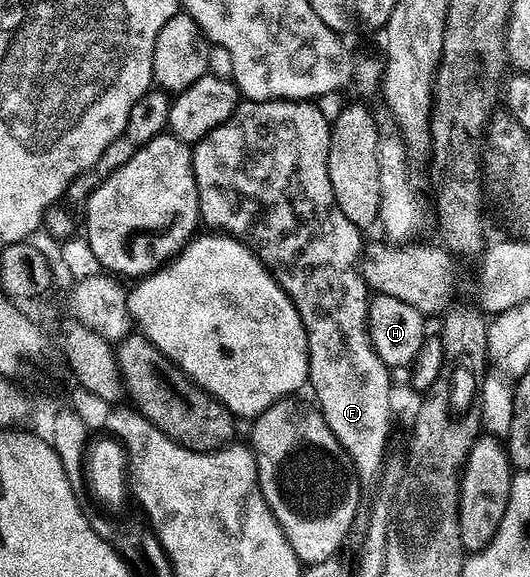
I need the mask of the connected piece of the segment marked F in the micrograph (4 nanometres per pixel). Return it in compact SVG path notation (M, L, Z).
M249 99L246 101L240 101L235 106L235 114L231 115L220 125L217 129L213 129L209 132L200 143L194 144L191 160L193 161L193 173L195 174L195 180L197 181L197 197L199 198L199 217L204 228L210 229L215 233L222 233L230 235L232 239L242 240L244 237L246 242L249 244L252 251L255 252L255 256L261 260L264 267L267 268L267 272L273 276L279 283L279 288L287 294L291 299L291 303L297 309L297 313L301 317L301 325L305 325L305 333L307 334L307 377L309 380L309 388L315 394L314 402L317 404L319 411L325 417L325 421L329 425L329 429L333 429L333 433L339 441L341 441L343 448L350 454L351 460L355 462L355 471L359 474L359 482L364 488L371 487L379 479L379 473L383 469L383 457L387 453L387 437L391 433L391 375L392 372L384 365L381 361L381 357L377 357L377 353L371 347L371 338L367 335L367 305L369 302L369 288L365 280L363 280L363 272L360 267L361 254L365 246L365 239L362 239L360 228L353 225L353 221L349 221L349 217L345 217L345 213L341 213L341 205L337 205L337 197L333 197L333 185L329 185L329 145L331 144L331 123L329 119L323 116L323 111L311 101L292 101L289 99Z

